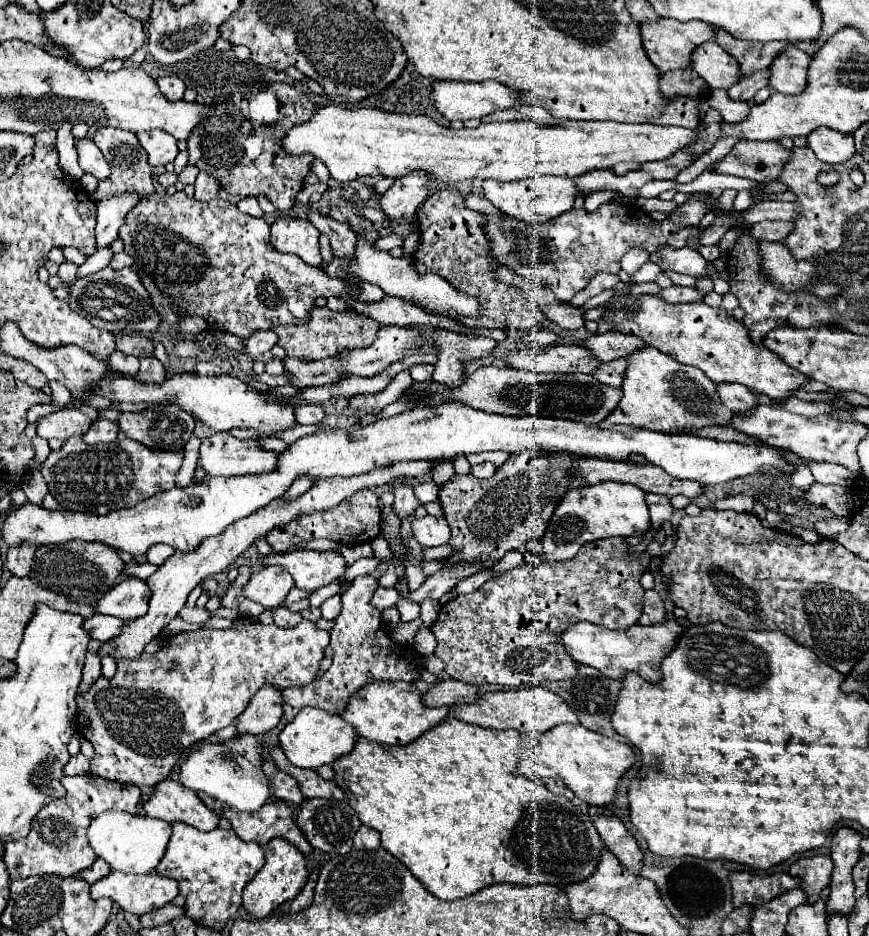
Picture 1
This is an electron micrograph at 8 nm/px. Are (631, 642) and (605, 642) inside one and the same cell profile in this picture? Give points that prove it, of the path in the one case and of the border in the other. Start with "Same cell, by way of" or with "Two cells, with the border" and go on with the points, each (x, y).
Same cell, by way of (618, 644)

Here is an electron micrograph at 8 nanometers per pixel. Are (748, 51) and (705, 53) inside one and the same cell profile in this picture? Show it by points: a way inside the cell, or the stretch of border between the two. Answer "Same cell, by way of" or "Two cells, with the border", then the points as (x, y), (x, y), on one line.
Two cells, with the border (714, 41), (739, 62), (740, 78)

